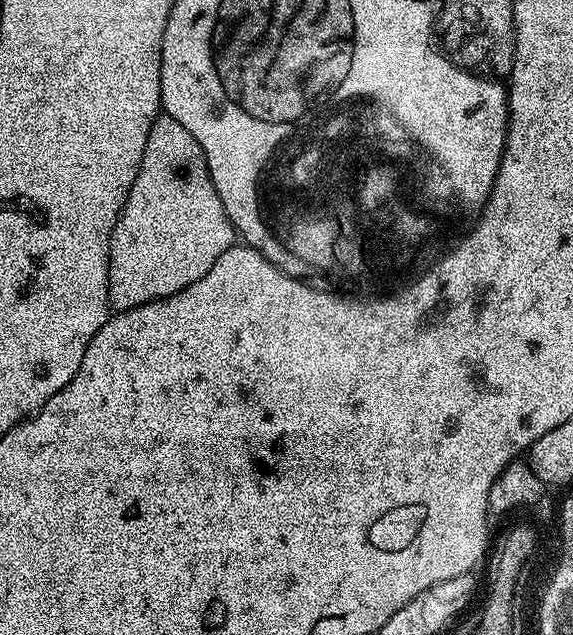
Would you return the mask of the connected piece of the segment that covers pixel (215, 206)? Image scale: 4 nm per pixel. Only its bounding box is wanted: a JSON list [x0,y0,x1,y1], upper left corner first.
[107,113,236,313]

